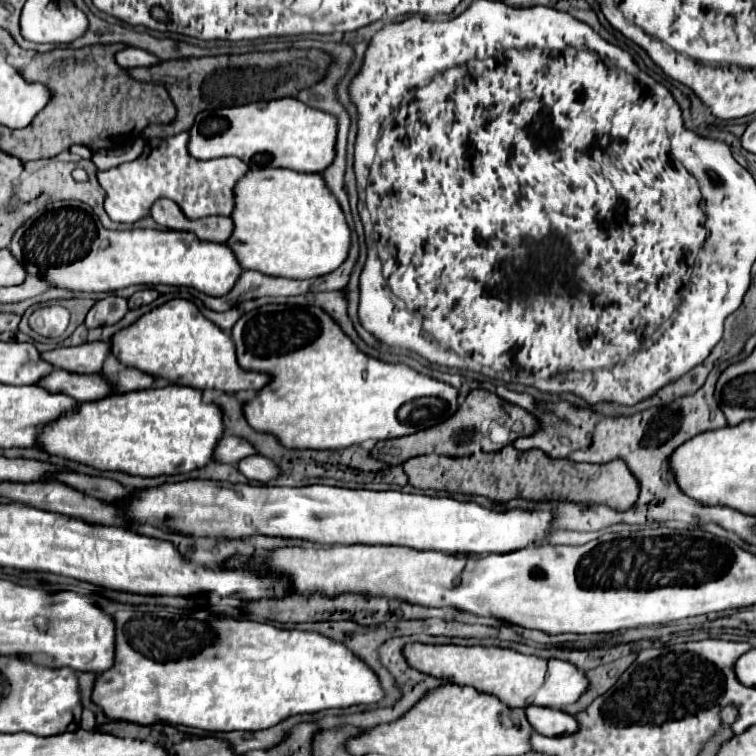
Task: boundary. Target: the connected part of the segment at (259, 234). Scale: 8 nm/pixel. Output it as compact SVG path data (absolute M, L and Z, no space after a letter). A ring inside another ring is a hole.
M286 168L250 170L246 176L240 178L238 186L234 186L234 210L230 218L234 222L234 230L224 244L234 250L234 256L244 270L256 270L268 276L306 280L336 270L348 256L350 228L344 220L338 200L330 194L318 174L302 174Z

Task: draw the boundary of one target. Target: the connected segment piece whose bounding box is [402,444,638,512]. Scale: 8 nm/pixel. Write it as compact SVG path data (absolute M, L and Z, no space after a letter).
M512 444L492 454L472 454L466 458L450 456L414 456L402 464L408 484L420 490L448 490L470 496L486 496L494 502L508 502L512 498L526 500L566 500L586 506L604 504L618 512L628 510L638 500L638 482L622 460L614 464L578 464L568 460L552 460L542 450L520 452Z

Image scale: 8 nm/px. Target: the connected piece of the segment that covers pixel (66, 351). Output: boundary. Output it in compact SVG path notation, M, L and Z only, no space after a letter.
M90 342L74 348L54 348L42 352L42 358L56 368L76 372L76 374L98 374L102 362L110 354L110 342Z

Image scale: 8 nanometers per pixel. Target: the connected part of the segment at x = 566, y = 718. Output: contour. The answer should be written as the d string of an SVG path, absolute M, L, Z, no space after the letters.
M528 706L526 718L530 718L530 726L534 726L534 732L542 736L562 736L578 730L578 722L574 720L574 716L552 708Z

